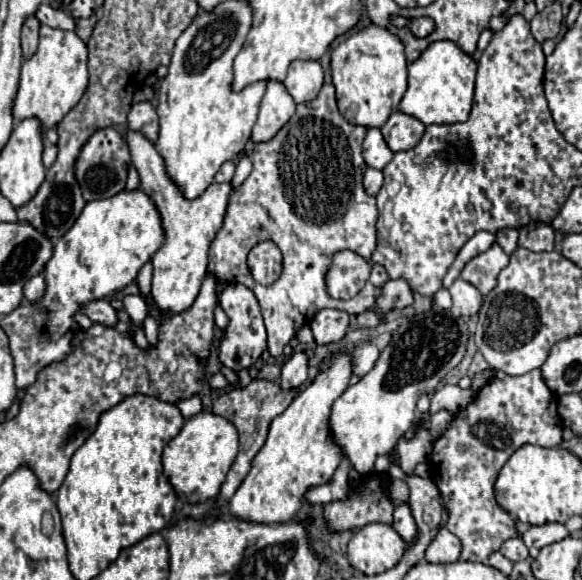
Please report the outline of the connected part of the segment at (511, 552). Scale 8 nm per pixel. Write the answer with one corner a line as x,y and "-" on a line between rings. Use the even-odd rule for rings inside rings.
521,537
507,539
507,541
501,545
501,553
503,553
509,561
513,561
513,563
529,557
529,549
525,547
525,543
523,543
523,539
521,539

